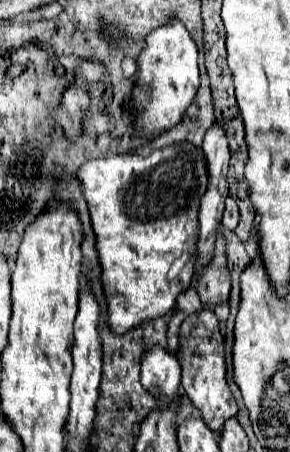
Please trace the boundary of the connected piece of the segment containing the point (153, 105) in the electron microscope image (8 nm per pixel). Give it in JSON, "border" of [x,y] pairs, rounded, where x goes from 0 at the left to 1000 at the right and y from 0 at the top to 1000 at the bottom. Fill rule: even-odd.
{"border":[[[617,44],[562,53],[507,80],[500,111],[479,124],[479,181],[459,195],[452,221],[466,239],[466,288],[479,296],[541,296],[624,270],[638,239],[666,226],[686,195],[679,124],[686,111]]]}

